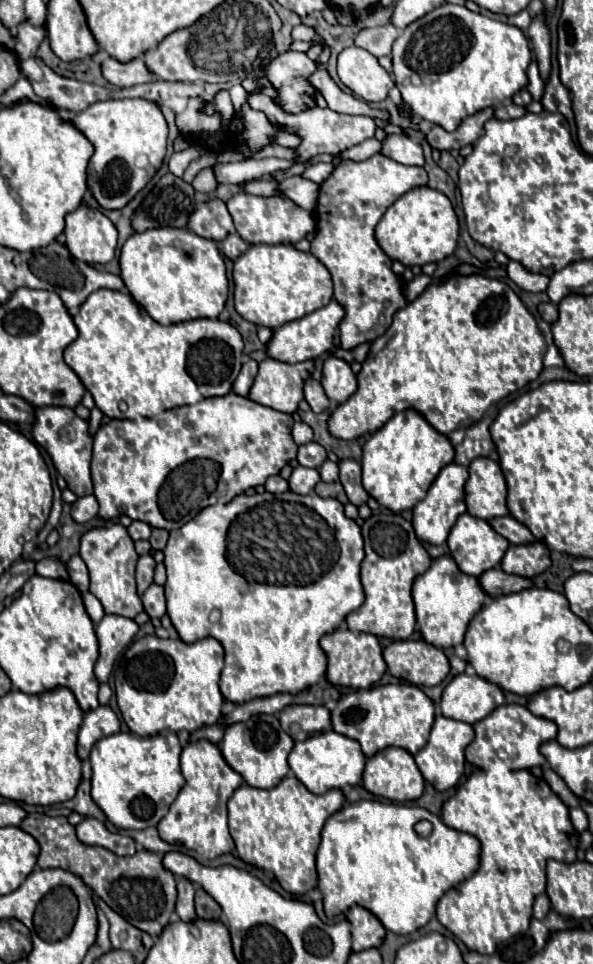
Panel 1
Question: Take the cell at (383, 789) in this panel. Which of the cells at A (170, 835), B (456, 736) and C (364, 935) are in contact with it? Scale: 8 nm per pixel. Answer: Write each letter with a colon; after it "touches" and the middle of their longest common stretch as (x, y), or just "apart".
A: apart
B: touches (418, 768)
C: apart

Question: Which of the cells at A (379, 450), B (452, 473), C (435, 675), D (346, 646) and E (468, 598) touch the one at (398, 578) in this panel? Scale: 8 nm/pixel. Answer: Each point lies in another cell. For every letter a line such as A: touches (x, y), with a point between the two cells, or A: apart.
A: touches (391, 511)
B: touches (415, 532)
C: touches (401, 639)
D: touches (361, 631)
E: touches (411, 594)

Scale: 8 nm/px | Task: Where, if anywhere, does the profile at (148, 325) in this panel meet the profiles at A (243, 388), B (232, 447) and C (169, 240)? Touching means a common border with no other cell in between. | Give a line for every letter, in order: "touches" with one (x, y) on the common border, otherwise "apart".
A: touches (237, 375)
B: touches (171, 407)
C: touches (162, 323)

